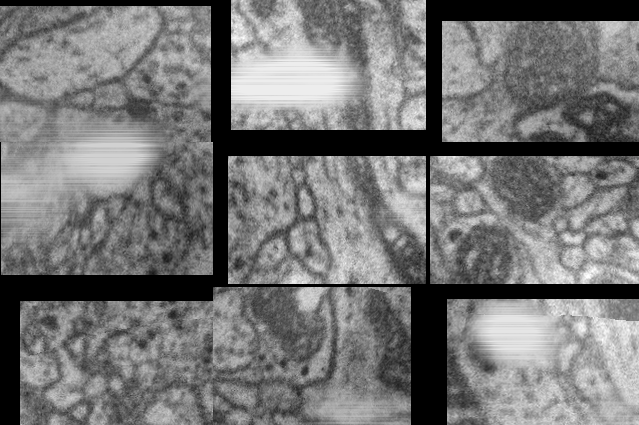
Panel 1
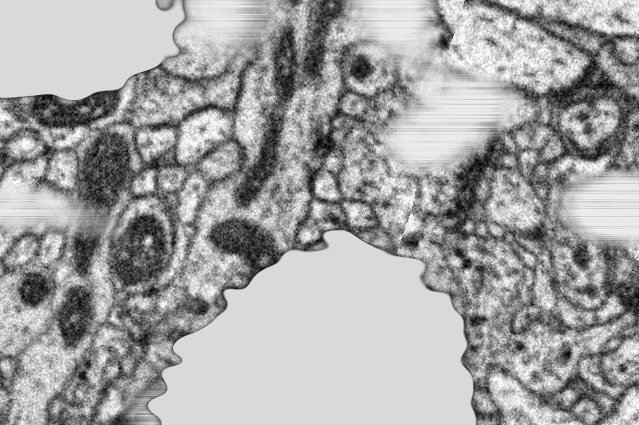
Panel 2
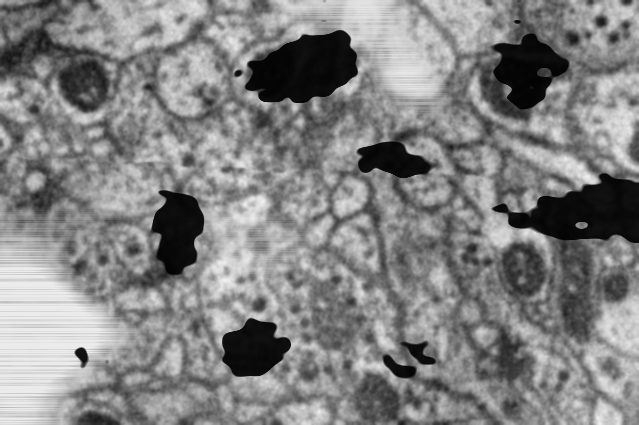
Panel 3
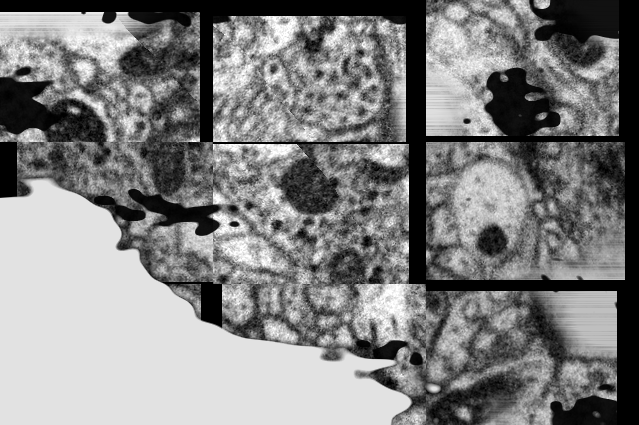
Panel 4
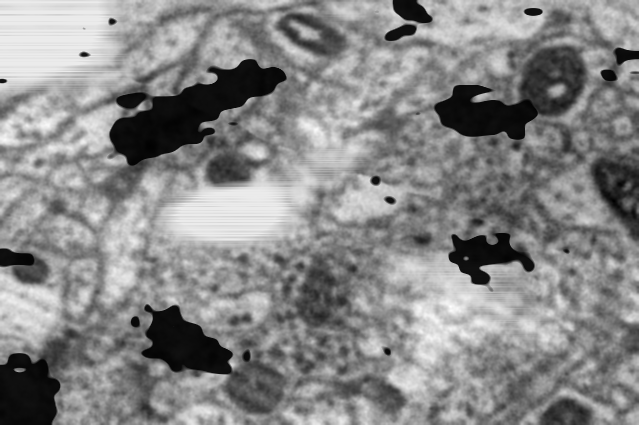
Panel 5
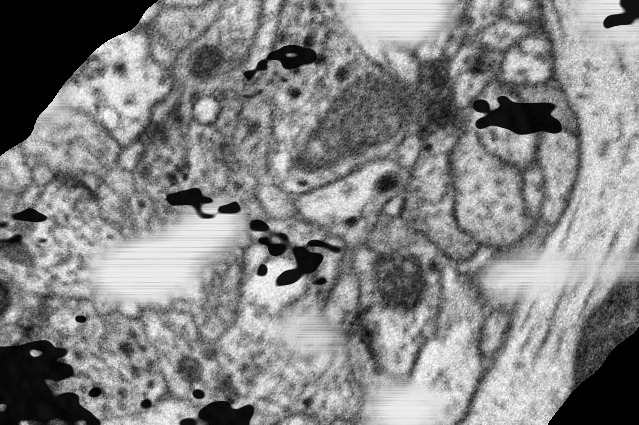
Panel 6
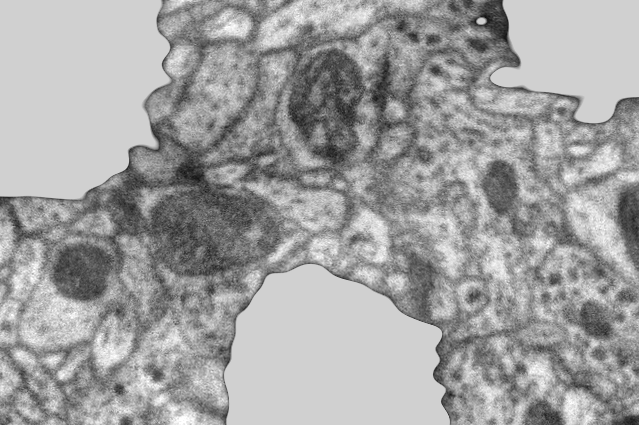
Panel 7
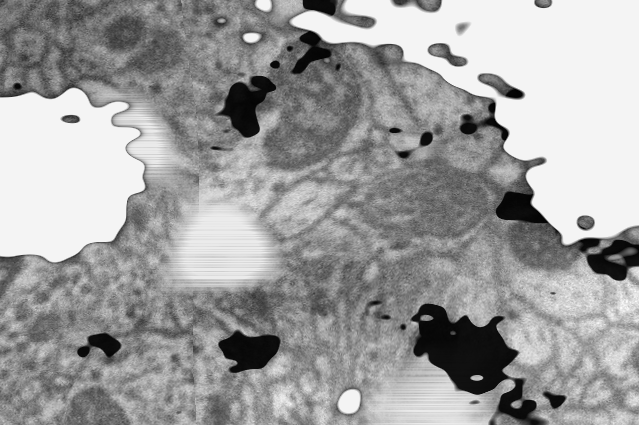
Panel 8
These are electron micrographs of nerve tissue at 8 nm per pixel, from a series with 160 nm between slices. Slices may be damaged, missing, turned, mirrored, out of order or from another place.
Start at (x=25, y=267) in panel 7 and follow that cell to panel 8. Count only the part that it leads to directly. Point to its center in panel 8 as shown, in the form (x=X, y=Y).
(x=627, y=304)

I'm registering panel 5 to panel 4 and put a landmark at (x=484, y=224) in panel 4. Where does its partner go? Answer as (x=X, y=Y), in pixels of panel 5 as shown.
(x=19, y=284)

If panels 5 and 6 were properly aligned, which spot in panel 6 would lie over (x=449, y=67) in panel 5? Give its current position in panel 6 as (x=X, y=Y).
(x=368, y=388)

